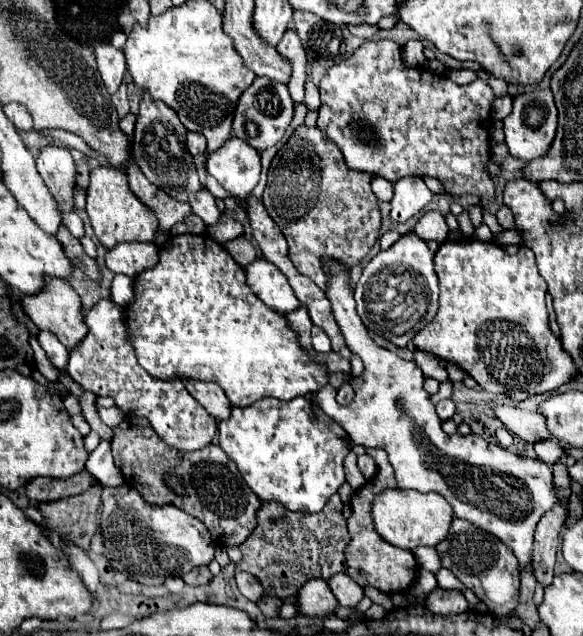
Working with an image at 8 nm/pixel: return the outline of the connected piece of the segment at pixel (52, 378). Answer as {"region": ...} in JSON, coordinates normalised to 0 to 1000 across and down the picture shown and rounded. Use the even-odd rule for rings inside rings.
{"region":[[[53,528],[53,547],[60,553],[60,569],[63,569],[63,582],[84,597],[84,601],[101,601],[101,582],[94,582],[87,575],[87,566],[77,560],[77,550],[67,544],[67,538],[60,535],[60,528]]]}

